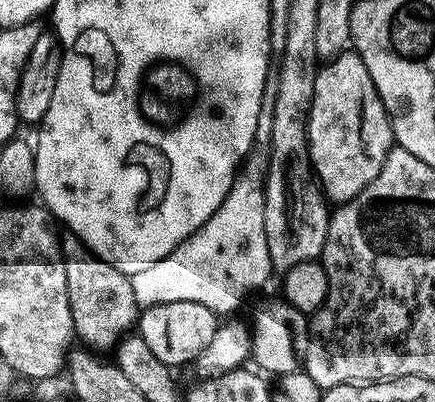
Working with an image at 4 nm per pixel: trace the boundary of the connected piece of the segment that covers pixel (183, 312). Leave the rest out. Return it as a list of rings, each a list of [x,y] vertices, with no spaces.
[[[181,300],[169,304],[148,306],[137,319],[137,333],[149,344],[153,356],[172,368],[186,362],[202,359],[205,348],[209,348],[213,336],[219,331],[220,319],[205,304],[193,304],[193,300]]]

